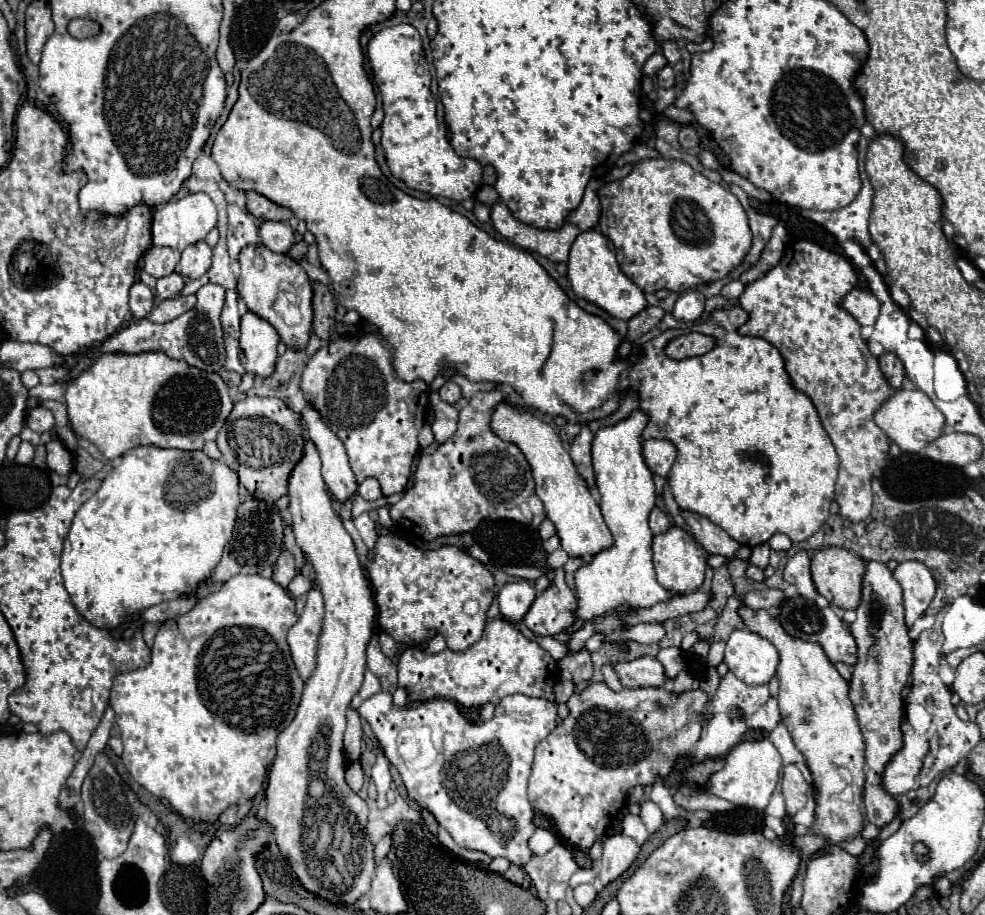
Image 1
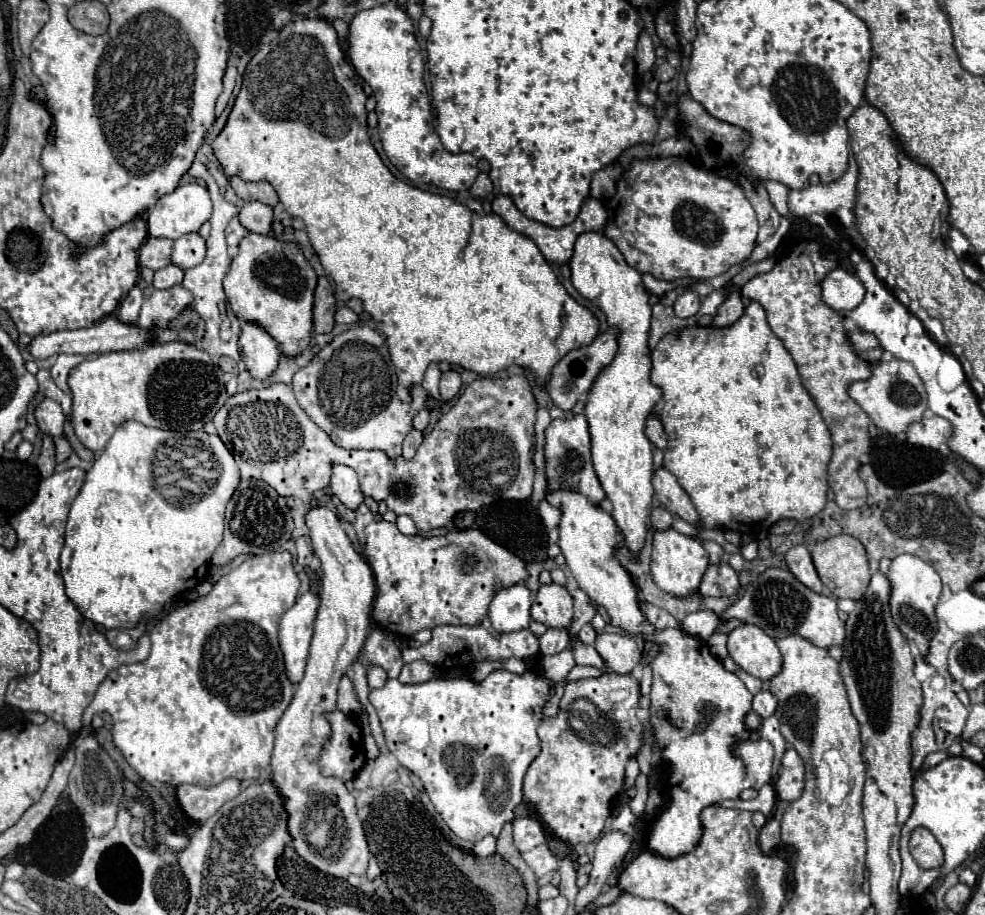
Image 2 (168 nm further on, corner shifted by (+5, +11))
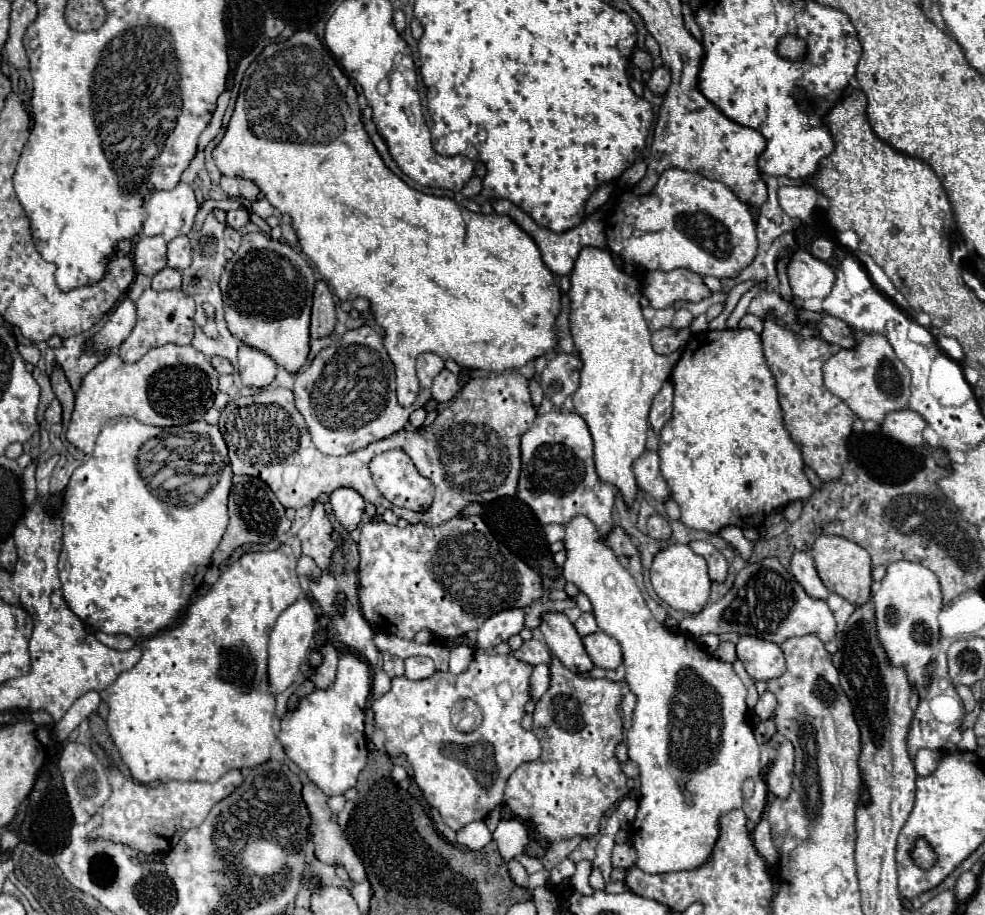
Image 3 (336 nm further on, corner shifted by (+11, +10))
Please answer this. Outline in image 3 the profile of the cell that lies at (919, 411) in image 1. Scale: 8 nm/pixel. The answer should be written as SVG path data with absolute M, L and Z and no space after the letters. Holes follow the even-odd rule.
M859 334L855 348L841 348L823 364L823 376L827 390L839 396L861 420L881 424L889 412L907 408L911 374L883 334Z

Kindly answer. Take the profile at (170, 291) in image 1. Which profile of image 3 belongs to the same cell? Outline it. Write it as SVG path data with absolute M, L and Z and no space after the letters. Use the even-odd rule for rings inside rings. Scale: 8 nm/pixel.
M165 268L153 276L153 290L173 290L181 288L181 274L175 268Z

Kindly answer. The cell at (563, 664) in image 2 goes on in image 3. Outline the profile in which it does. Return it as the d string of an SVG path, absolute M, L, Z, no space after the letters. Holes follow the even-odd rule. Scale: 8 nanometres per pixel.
M539 664L533 668L531 680L529 680L529 694L533 700L537 700L545 694L547 688L549 688L549 668L547 664Z

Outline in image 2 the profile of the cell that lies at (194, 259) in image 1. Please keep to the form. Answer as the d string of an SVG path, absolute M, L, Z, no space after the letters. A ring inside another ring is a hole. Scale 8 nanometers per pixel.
M187 233L173 241L171 261L183 271L199 265L203 257L205 257L205 239L199 233Z

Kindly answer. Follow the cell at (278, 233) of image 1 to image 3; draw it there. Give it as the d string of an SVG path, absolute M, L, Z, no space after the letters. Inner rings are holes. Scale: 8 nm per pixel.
M231 210L231 212L227 212L227 224L231 228L237 230L237 228L241 228L247 222L249 222L249 212L247 210Z

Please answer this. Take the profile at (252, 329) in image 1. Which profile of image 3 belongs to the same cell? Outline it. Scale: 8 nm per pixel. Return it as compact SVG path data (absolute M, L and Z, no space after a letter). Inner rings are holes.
M241 344L239 346L239 374L241 382L249 388L265 388L275 380L277 364L271 356Z

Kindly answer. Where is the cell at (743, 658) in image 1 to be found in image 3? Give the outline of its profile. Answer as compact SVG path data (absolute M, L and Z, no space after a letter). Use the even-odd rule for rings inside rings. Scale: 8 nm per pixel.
M743 636L737 642L737 656L753 680L773 680L785 672L783 650L775 642Z

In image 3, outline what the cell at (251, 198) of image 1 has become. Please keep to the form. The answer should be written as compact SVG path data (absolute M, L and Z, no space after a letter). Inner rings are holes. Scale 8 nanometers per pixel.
M221 176L219 186L223 188L223 192L227 196L231 196L231 198L245 198L249 202L255 202L255 198L259 194L259 188L251 180L245 180L245 178L227 178L227 176Z

